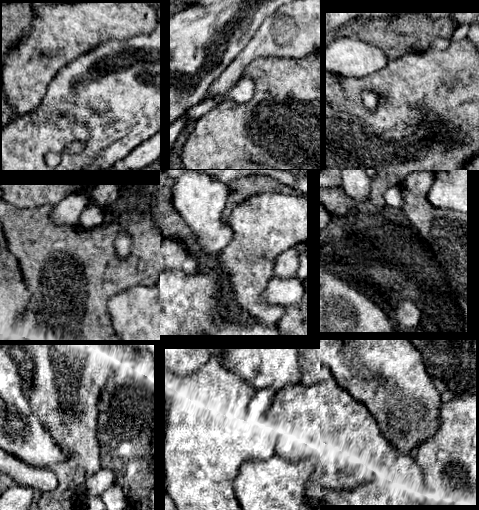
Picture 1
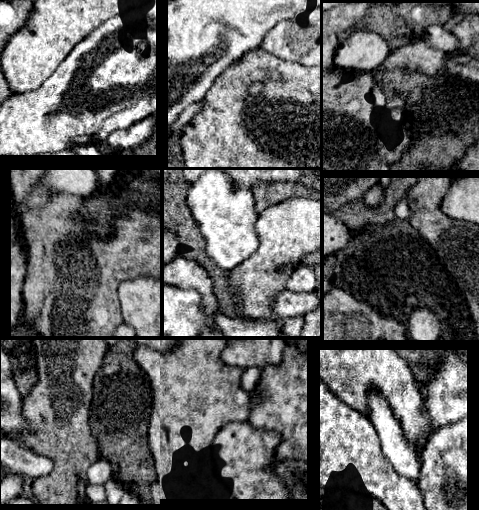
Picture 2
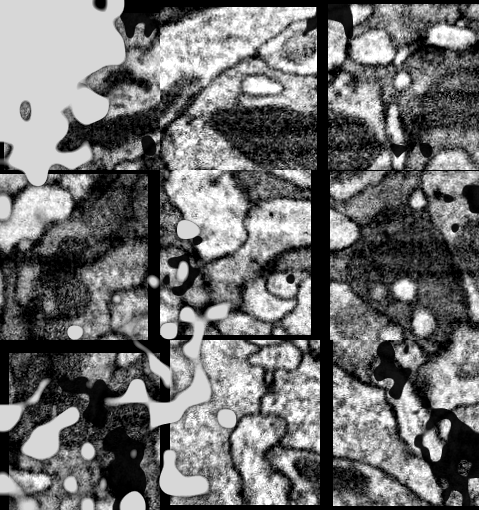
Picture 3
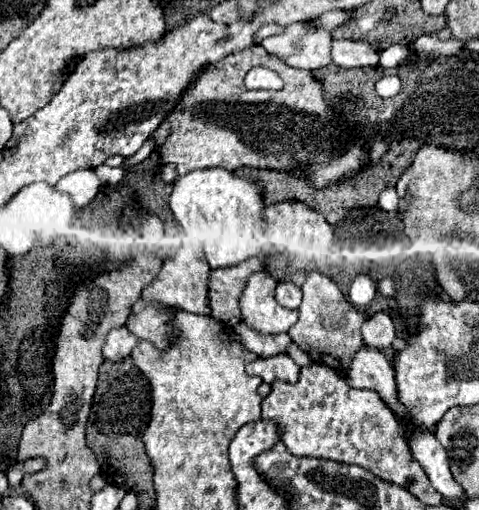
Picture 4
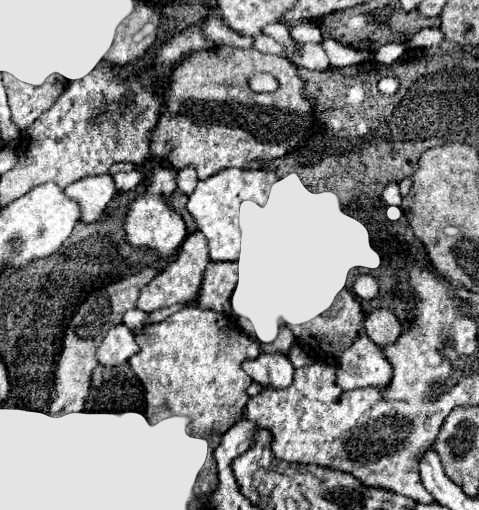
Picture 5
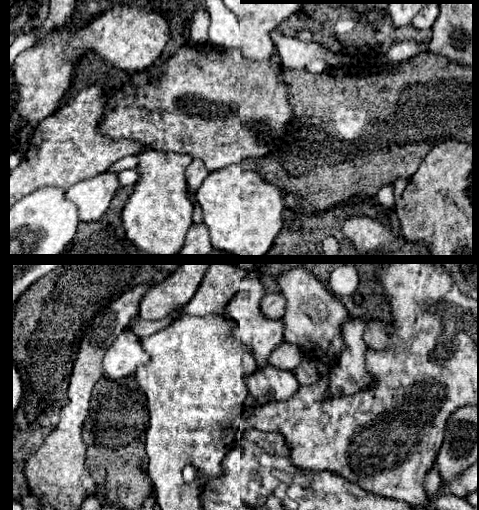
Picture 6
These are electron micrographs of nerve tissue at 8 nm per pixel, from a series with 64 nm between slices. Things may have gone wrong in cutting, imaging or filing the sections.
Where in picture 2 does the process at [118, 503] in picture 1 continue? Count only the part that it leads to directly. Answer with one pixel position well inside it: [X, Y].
[115, 491]

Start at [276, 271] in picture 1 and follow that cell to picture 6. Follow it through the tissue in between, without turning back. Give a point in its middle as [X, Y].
[274, 306]

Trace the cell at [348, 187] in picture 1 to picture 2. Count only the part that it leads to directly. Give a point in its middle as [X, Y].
[373, 197]

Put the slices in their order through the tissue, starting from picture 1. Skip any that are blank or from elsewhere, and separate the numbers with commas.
1, 2, 3, 4, 5, 6

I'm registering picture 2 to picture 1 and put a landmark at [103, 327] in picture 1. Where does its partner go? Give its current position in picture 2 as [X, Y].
[114, 316]

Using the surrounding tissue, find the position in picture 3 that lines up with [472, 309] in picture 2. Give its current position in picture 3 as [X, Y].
[478, 307]

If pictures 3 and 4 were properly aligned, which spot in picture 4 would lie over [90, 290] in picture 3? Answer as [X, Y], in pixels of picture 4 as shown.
[103, 288]

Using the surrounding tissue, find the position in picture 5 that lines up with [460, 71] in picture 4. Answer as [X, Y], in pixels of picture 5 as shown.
[459, 69]

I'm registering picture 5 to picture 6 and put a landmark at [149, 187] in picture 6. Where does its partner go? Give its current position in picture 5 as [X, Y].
[144, 197]

